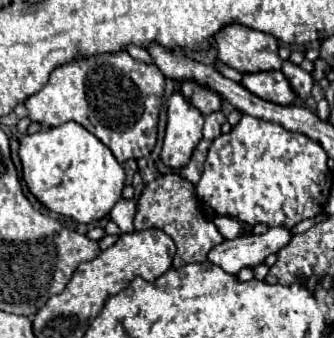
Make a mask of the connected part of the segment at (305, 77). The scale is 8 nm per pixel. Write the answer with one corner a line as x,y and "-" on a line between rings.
284,61
282,63
282,73
290,81
290,85
296,91
298,99
304,101
310,95
310,89
312,89
312,83
314,83
312,81
312,75
306,73
306,71
302,71
298,65
294,65
290,61

